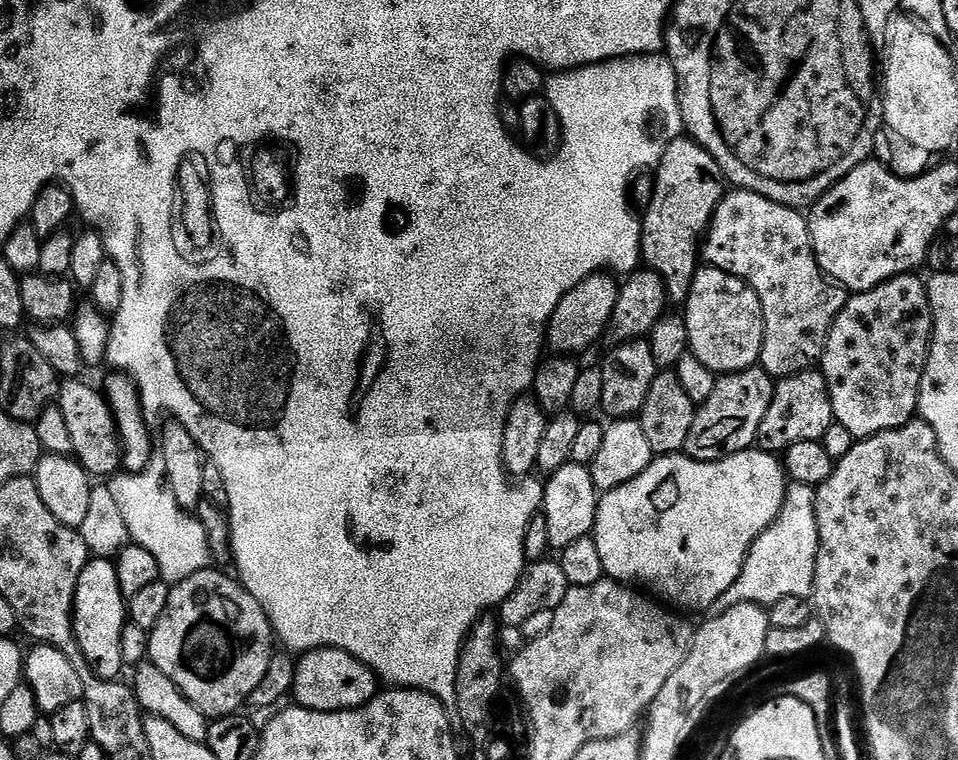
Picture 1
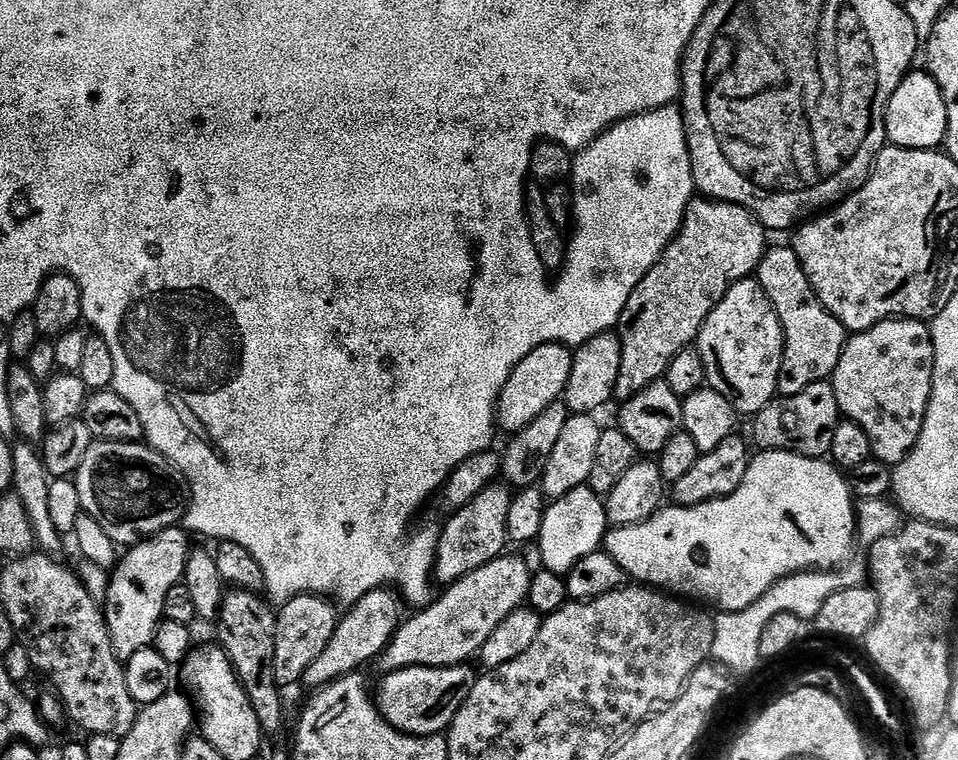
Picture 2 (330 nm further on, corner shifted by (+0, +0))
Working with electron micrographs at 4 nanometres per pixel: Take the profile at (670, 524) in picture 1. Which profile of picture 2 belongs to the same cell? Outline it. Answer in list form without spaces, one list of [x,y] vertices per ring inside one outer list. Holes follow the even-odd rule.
[[[760,450],[749,459],[746,478],[742,478],[742,486],[738,486],[738,490],[734,490],[734,494],[730,494],[721,500],[711,500],[705,504],[690,506],[689,508],[661,507],[660,511],[656,512],[646,522],[631,524],[622,528],[613,527],[605,535],[602,548],[603,551],[610,554],[610,558],[614,558],[614,562],[618,562],[618,566],[622,566],[625,577],[632,579],[633,576],[636,579],[633,581],[637,585],[655,588],[665,594],[683,598],[688,602],[699,602],[701,605],[713,604],[716,610],[720,612],[737,612],[738,610],[747,610],[751,604],[758,602],[758,598],[762,598],[762,594],[766,594],[766,590],[770,590],[779,580],[792,576],[795,572],[836,570],[847,565],[853,559],[852,547],[857,547],[857,544],[858,525],[854,493],[851,483],[846,479],[845,473],[841,469],[824,458],[799,456],[793,452]]]

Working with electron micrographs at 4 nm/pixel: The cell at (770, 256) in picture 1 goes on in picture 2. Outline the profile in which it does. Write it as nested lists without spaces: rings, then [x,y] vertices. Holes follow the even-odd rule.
[[[790,246],[769,247],[765,251],[764,257],[760,259],[754,279],[762,286],[766,298],[770,298],[770,302],[778,314],[778,322],[782,326],[784,335],[784,357],[780,371],[779,395],[802,394],[802,390],[806,390],[806,386],[814,386],[814,382],[831,381],[834,370],[838,366],[838,358],[842,358],[842,350],[846,343],[846,329],[840,325],[838,318],[829,314],[826,306],[822,306],[818,294],[810,286],[810,278],[806,278],[806,274],[802,270],[802,262],[798,262],[798,254]]]

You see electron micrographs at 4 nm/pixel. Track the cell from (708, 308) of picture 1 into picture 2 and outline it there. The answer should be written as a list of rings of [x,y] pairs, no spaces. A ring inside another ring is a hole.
[[[754,278],[738,280],[733,284],[722,302],[714,306],[714,310],[706,318],[698,337],[698,347],[702,354],[702,362],[706,362],[706,384],[713,388],[726,402],[734,405],[737,413],[755,417],[770,401],[777,399],[780,386],[780,371],[784,357],[784,335],[782,326],[778,322],[778,314],[766,298],[762,286]]]

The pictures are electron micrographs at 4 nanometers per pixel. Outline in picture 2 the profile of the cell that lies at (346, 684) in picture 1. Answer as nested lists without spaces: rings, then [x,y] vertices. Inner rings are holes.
[[[463,663],[452,664],[449,668],[413,666],[384,672],[384,681],[374,688],[376,708],[384,720],[390,722],[390,726],[407,736],[439,736],[447,733],[478,679],[478,672],[468,667],[472,666]]]

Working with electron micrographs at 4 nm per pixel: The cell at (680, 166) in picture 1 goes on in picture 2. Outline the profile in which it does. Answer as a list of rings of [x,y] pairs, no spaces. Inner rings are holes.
[[[694,198],[688,203],[680,231],[646,274],[646,278],[638,282],[634,294],[630,294],[630,302],[626,302],[626,310],[622,310],[618,325],[618,335],[622,342],[622,370],[618,370],[617,401],[629,400],[655,380],[661,379],[673,361],[674,354],[697,343],[702,326],[714,306],[722,302],[736,281],[749,279],[760,265],[760,259],[766,251],[764,235],[766,229],[759,218],[742,206],[707,198]]]

